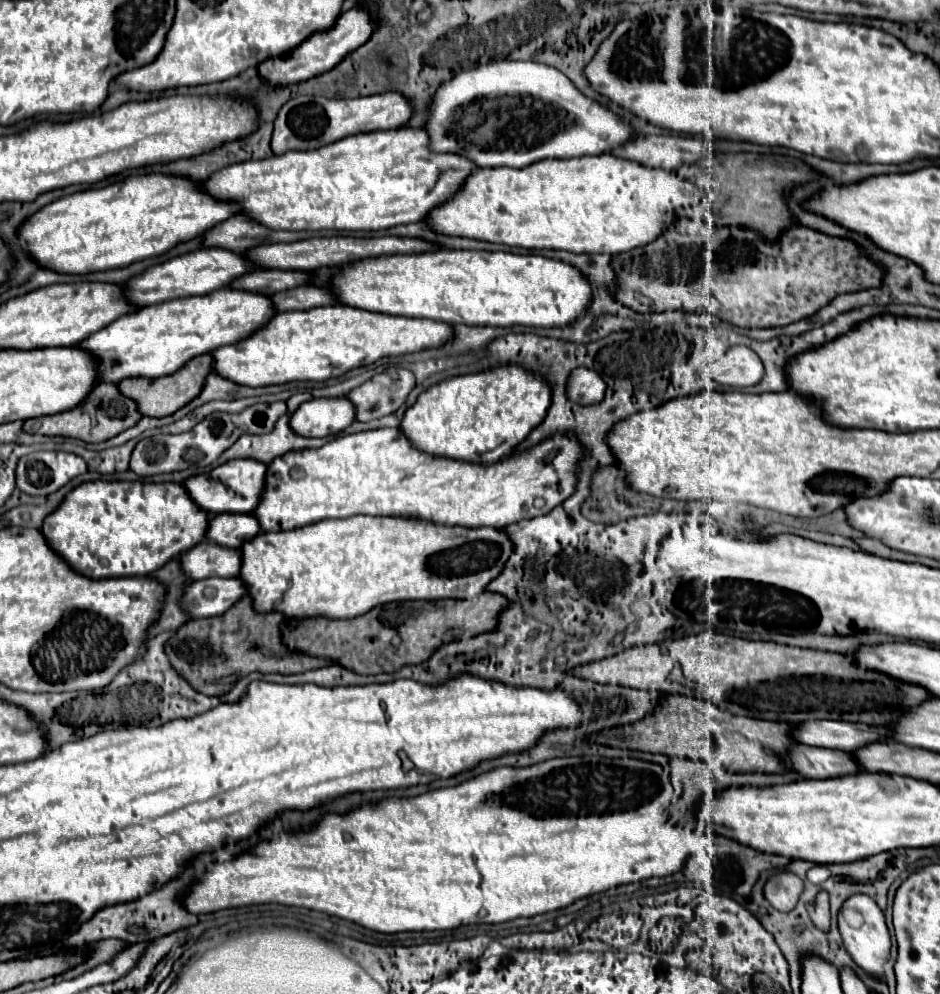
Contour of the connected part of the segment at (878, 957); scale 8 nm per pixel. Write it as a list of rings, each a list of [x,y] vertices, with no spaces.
[[[852,894],[839,910],[838,928],[844,938],[844,946],[848,946],[848,952],[852,954],[854,962],[872,976],[882,978],[884,964],[888,960],[888,952],[892,944],[890,944],[890,932],[884,922],[884,914],[878,908],[878,904],[870,896]]]

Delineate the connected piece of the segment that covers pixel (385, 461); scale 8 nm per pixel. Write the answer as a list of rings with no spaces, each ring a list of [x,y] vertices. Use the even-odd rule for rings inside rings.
[[[378,428],[340,436],[338,440],[332,440],[322,448],[296,450],[272,460],[268,464],[268,478],[260,506],[252,514],[258,518],[260,526],[266,532],[294,530],[326,518],[348,518],[356,514],[418,516],[446,526],[506,528],[522,518],[536,518],[538,514],[548,514],[554,506],[562,504],[568,496],[572,496],[578,486],[578,464],[584,460],[584,456],[584,444],[572,432],[566,432],[550,436],[540,444],[530,446],[522,454],[506,456],[494,464],[474,464],[422,452],[404,436],[400,428]],[[294,468],[304,470],[304,476],[296,480],[292,476]]]

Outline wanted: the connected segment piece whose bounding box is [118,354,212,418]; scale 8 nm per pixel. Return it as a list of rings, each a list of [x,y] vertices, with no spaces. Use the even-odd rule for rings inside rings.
[[[202,354],[200,358],[192,358],[188,360],[180,370],[176,370],[176,374],[164,376],[164,378],[126,378],[124,382],[118,384],[118,390],[122,396],[128,396],[136,402],[138,412],[142,416],[150,416],[150,418],[162,418],[168,416],[176,410],[180,410],[182,406],[186,406],[192,398],[196,398],[202,390],[204,378],[210,374],[210,364],[212,364],[212,356],[210,354]]]

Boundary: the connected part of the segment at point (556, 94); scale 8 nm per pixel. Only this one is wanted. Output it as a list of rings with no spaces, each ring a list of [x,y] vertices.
[[[500,60],[464,70],[436,88],[428,112],[428,148],[460,154],[480,168],[524,168],[546,158],[602,154],[636,138],[628,124],[580,94],[560,70],[538,62]]]

